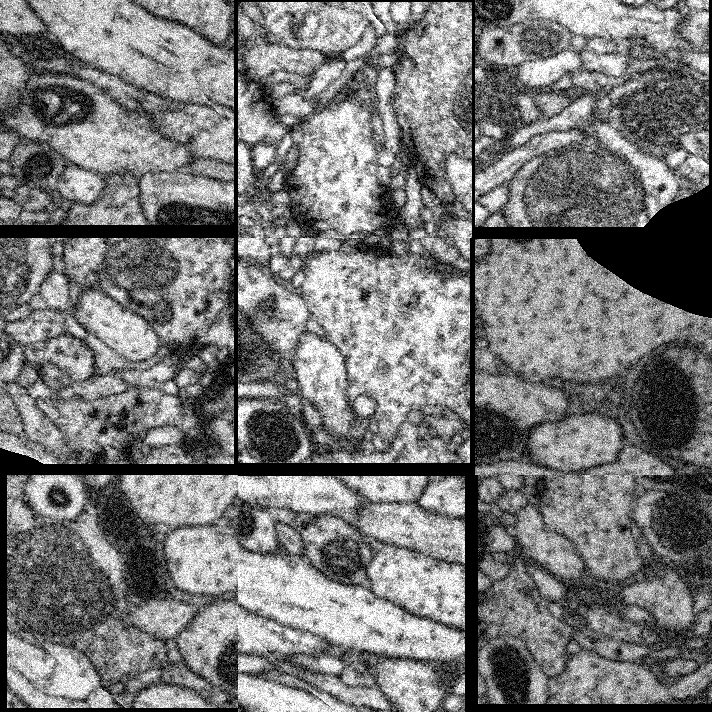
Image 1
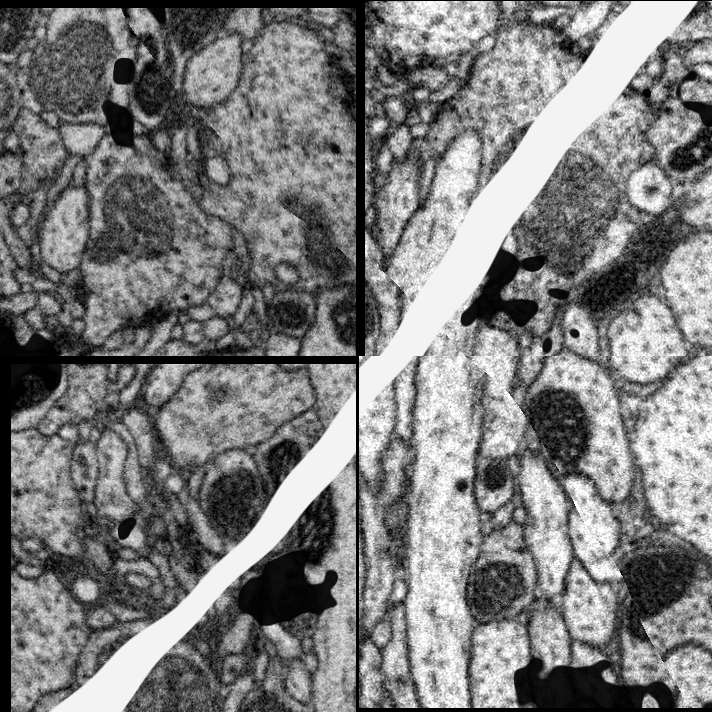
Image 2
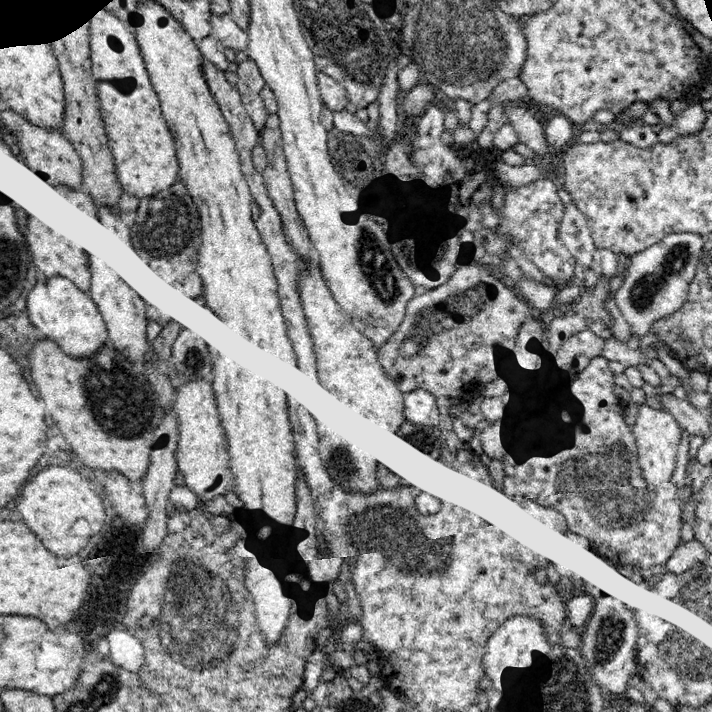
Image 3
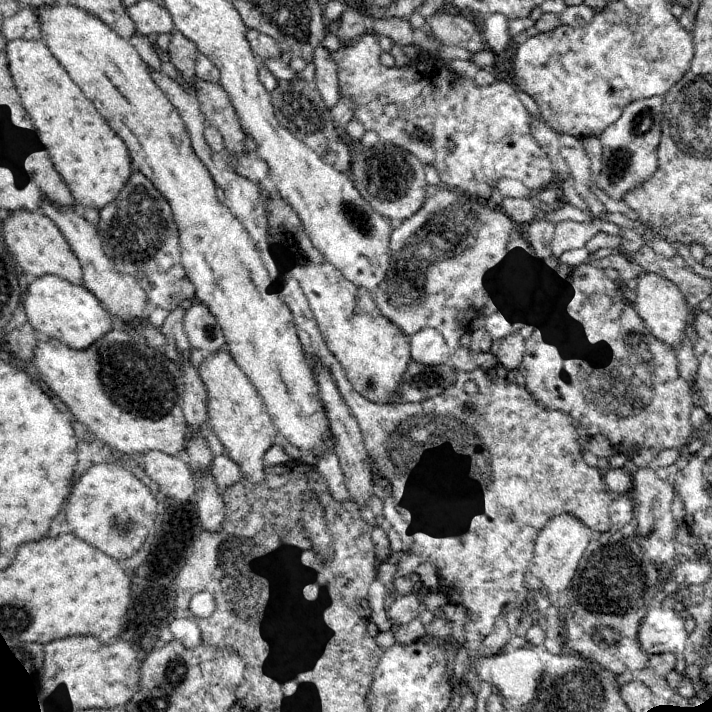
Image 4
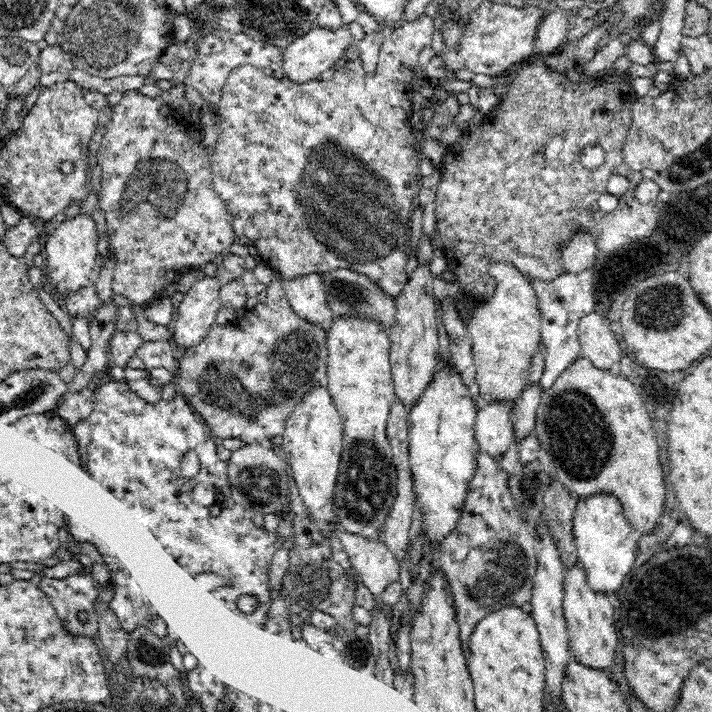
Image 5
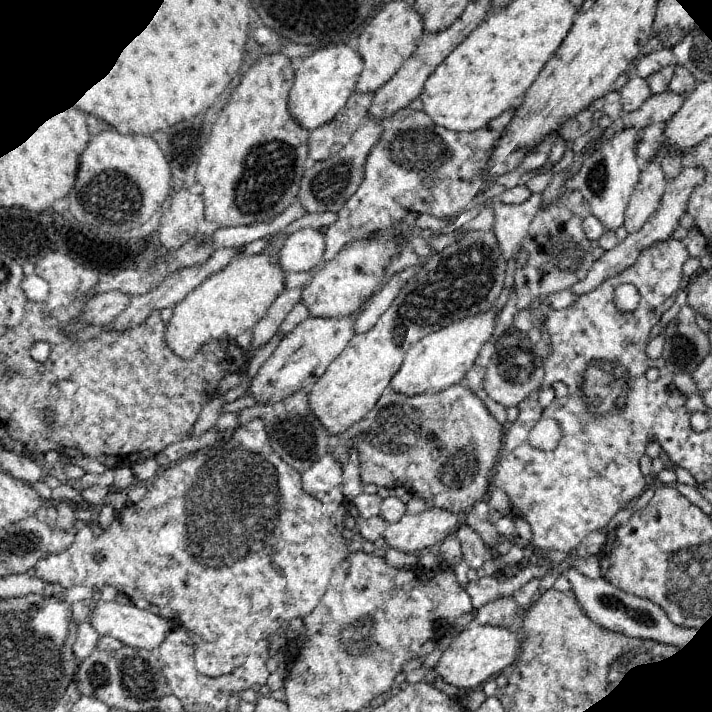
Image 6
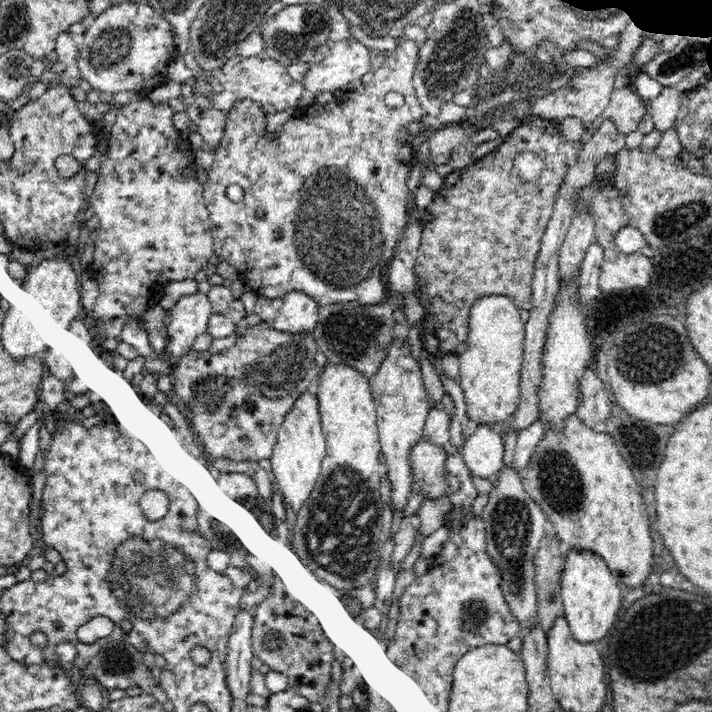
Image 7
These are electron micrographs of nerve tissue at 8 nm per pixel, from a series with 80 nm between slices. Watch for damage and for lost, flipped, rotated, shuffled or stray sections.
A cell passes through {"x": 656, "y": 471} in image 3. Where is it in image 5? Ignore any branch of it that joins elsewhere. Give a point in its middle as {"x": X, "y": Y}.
{"x": 72, "y": 250}

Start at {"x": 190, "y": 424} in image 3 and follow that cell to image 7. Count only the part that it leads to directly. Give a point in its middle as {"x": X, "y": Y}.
{"x": 490, "y": 369}

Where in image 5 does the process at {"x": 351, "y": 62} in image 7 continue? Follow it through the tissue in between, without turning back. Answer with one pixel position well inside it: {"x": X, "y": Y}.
{"x": 304, "y": 60}

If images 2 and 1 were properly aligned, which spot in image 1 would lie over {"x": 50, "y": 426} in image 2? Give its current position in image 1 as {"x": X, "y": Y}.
{"x": 555, "y": 665}

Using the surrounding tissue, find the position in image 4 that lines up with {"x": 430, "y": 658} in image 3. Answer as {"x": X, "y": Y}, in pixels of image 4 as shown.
{"x": 489, "y": 562}

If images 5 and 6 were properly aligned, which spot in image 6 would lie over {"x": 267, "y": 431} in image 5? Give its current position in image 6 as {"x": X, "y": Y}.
{"x": 469, "y": 398}

